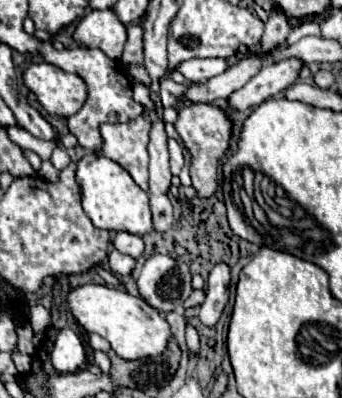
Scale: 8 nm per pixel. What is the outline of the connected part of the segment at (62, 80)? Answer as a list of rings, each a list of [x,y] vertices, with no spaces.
[[[47,62],[31,64],[23,74],[23,82],[37,94],[37,100],[49,114],[63,118],[79,112],[87,100],[87,84],[81,76]]]

